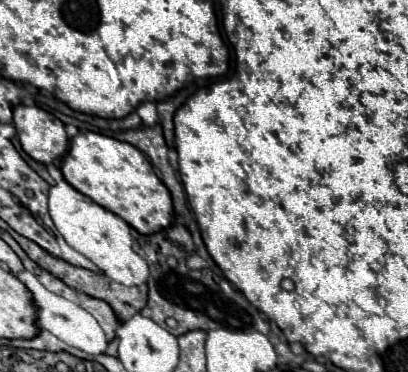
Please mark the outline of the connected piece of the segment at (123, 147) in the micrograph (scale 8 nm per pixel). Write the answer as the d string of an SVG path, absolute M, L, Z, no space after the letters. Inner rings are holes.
M78 132L70 140L70 148L60 160L60 170L70 186L124 218L140 234L152 234L168 228L174 220L168 188L158 180L146 156L128 142L120 142L96 132Z

